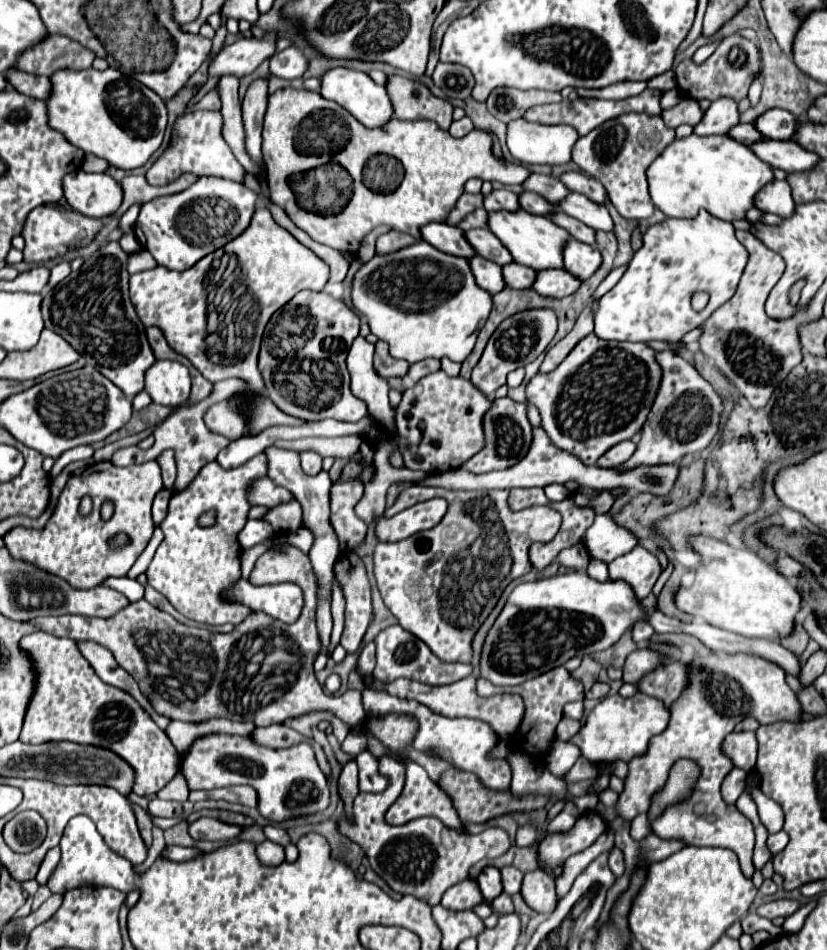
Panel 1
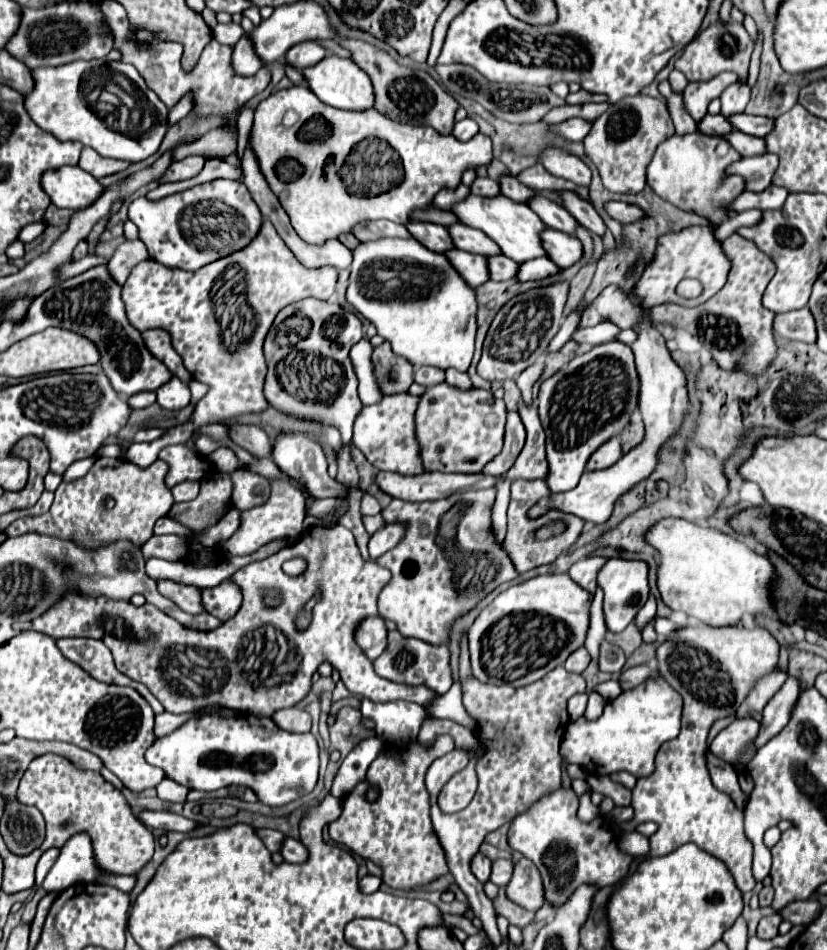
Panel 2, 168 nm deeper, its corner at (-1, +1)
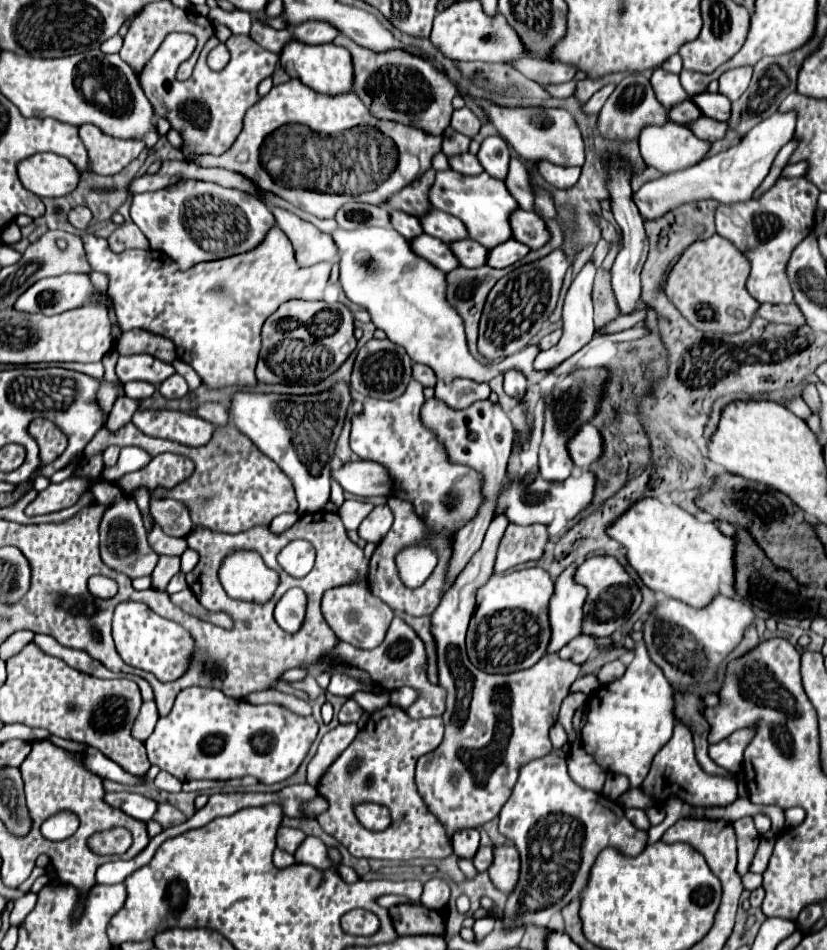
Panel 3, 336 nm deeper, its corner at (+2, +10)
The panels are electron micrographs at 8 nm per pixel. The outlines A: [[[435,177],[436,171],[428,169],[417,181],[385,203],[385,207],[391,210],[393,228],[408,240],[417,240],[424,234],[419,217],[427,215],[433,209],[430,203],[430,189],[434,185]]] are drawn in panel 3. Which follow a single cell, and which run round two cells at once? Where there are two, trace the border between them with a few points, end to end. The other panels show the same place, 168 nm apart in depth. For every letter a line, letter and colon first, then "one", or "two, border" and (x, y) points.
A: two, border (391, 210), (402, 210), (418, 217)

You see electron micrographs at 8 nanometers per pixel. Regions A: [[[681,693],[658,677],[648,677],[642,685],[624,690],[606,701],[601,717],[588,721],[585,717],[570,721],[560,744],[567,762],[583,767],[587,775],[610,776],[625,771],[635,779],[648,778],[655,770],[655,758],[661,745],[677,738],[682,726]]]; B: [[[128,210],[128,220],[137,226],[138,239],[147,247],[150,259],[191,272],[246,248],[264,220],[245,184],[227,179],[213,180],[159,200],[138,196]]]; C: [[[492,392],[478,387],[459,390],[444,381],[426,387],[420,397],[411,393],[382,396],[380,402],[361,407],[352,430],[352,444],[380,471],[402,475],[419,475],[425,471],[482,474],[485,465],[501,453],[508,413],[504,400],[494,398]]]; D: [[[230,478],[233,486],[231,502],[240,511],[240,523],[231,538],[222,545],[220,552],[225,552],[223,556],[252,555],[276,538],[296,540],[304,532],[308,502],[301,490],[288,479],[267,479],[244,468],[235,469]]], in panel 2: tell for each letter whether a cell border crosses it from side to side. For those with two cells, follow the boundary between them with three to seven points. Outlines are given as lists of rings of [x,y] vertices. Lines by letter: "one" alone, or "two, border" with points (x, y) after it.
A: one
B: one
C: two, border (420, 397), (413, 414), (413, 420), (421, 464), (426, 470)
D: two, border (269, 479), (270, 491), (268, 498), (258, 505), (240, 511)

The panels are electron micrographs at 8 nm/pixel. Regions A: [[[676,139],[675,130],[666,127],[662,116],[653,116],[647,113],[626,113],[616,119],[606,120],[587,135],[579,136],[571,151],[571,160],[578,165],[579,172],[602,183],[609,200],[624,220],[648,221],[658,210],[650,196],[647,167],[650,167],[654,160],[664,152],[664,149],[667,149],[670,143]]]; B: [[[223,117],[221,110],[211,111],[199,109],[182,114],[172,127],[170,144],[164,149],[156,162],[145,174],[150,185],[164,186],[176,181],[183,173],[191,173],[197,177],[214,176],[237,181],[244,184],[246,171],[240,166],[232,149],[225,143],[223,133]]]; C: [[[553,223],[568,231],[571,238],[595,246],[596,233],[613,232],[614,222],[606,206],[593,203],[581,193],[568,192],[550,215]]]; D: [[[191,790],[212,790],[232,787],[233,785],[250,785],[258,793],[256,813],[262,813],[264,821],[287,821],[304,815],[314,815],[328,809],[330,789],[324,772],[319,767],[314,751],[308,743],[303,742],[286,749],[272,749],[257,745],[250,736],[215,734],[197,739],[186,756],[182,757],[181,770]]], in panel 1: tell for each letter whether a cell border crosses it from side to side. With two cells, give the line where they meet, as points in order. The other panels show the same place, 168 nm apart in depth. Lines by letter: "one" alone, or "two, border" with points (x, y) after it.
A: one
B: one
C: two, border (557, 210), (579, 219), (596, 232)
D: one

